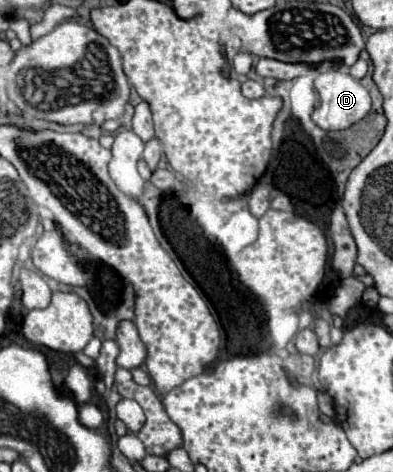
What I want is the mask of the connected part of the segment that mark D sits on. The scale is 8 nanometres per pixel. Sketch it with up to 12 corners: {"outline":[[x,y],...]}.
{"outline":[[345,69],[321,71],[313,121],[347,129],[371,109],[371,97]]}

